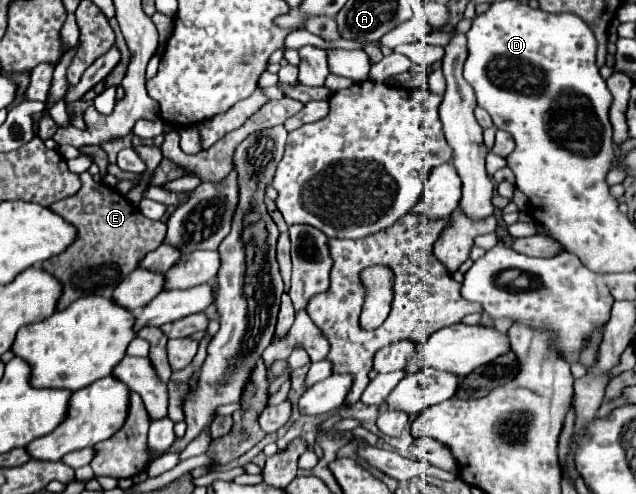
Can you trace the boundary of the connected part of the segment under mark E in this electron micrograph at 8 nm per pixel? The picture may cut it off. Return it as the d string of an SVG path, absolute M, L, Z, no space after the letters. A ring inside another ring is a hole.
M83 172L79 178L81 188L77 194L49 206L51 212L59 214L61 218L65 218L65 222L77 228L77 238L73 240L73 244L69 244L61 254L43 262L43 270L55 276L63 290L57 302L57 310L65 310L71 302L75 302L79 290L81 296L87 296L95 294L97 286L97 294L105 296L105 274L119 274L119 264L125 264L121 266L121 272L129 274L131 270L135 270L135 264L147 252L155 250L165 238L165 222L145 218L119 190L109 188L103 182L95 182L89 172ZM81 276L83 284L79 286Z

